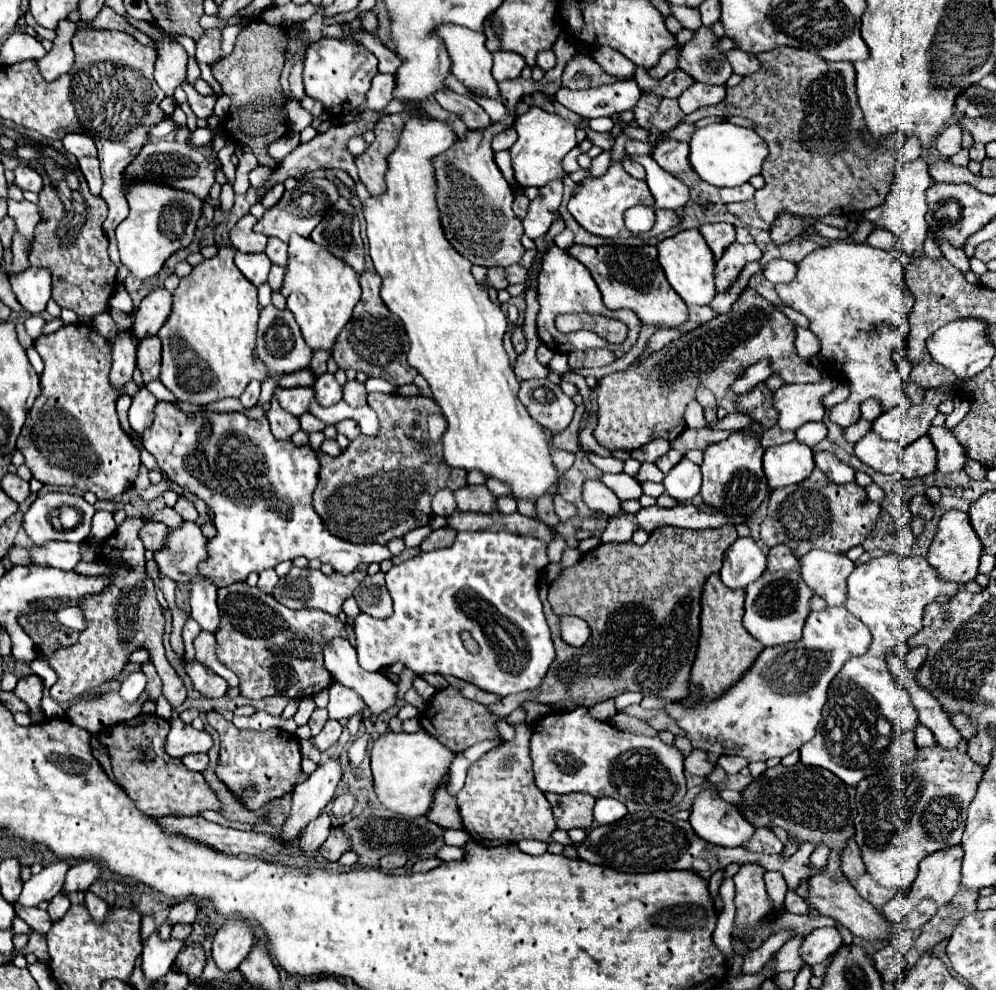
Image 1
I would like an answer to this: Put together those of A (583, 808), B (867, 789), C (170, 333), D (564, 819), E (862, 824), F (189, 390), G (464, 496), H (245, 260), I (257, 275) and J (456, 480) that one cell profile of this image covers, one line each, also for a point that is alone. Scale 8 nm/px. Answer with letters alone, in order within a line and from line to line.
A D
B E
C F
G
H I
J

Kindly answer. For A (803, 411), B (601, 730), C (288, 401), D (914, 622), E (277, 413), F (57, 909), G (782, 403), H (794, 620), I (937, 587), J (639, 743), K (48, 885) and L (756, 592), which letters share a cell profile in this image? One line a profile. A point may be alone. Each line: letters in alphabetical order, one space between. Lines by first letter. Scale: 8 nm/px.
A G
B J
C
D I
E
F
H L
K

